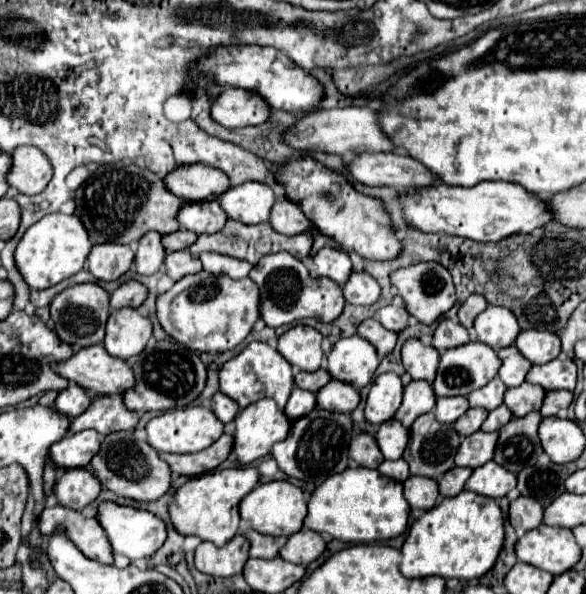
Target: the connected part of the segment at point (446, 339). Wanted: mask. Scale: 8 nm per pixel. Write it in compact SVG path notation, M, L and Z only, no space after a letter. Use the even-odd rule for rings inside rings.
M442 319L440 325L436 327L434 331L434 341L432 345L444 353L446 349L452 349L452 347L460 347L464 343L468 343L470 337L468 337L468 331L458 323L458 321L452 321L452 319Z

